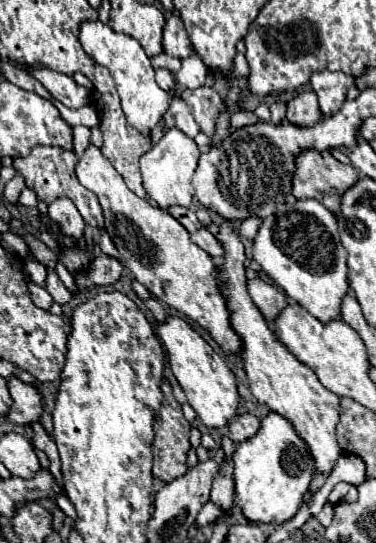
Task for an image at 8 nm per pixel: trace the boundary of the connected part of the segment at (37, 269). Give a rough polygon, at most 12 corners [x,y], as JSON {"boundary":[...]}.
{"boundary":[[31,260],[24,270],[32,282],[45,287],[46,268]]}

